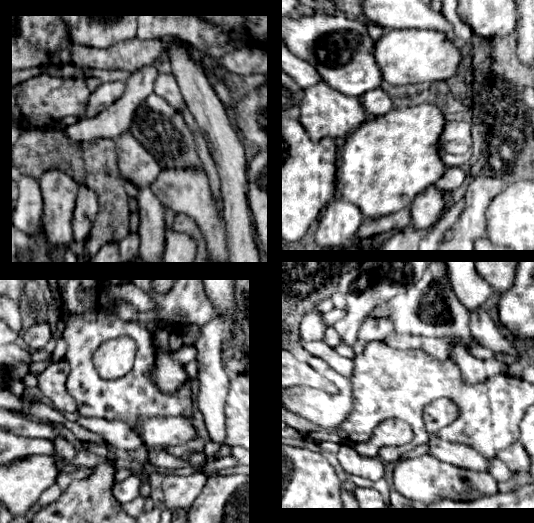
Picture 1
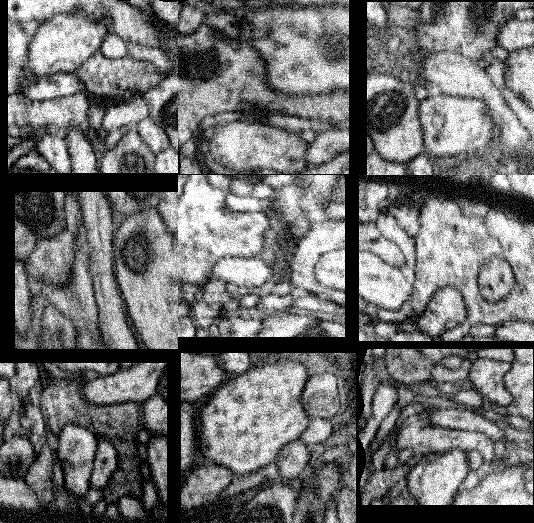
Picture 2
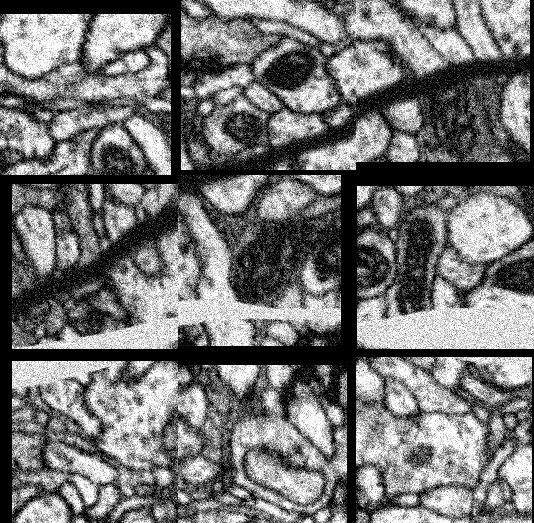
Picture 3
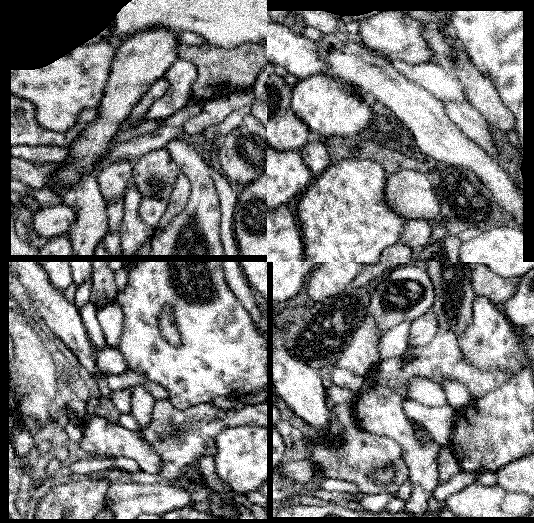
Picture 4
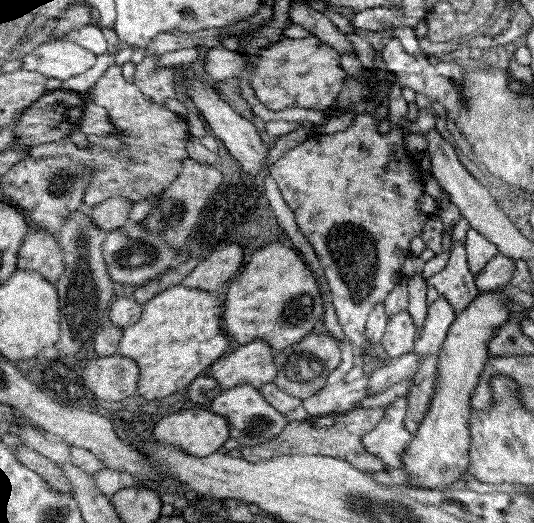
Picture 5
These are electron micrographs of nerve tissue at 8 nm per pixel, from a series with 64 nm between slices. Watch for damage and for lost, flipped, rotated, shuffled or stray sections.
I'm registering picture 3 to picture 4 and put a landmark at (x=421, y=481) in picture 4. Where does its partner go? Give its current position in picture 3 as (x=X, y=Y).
(x=341, y=502)

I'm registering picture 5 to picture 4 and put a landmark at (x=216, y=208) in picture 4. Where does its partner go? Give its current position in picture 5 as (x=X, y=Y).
(x=340, y=309)

